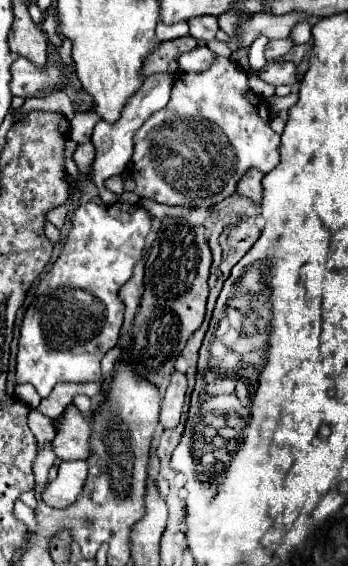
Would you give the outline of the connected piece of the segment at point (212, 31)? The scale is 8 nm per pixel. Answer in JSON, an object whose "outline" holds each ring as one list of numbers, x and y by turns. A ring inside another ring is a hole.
{"outline":[[200,16,200,18,190,18,190,36,194,36,200,42,210,42,214,40,218,32,218,22,216,16]]}

